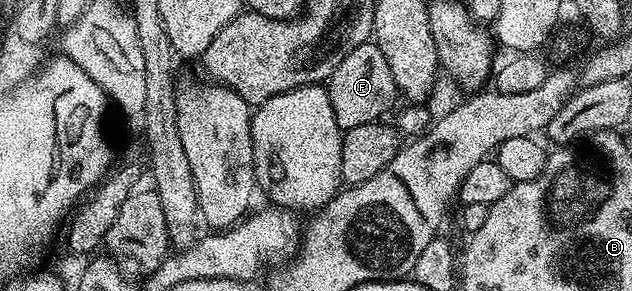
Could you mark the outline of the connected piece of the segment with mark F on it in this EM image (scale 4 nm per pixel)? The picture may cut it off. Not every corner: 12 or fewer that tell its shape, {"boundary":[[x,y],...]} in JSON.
{"boundary":[[356,46],[326,82],[341,131],[398,98],[385,55]]}

